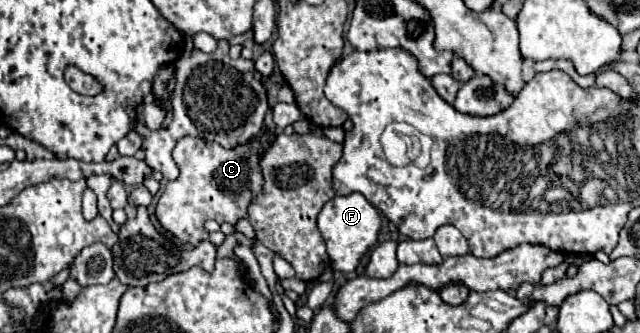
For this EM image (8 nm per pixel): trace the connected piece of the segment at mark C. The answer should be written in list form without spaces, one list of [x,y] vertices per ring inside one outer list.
[[[266,132],[242,146],[224,148],[216,142],[206,142],[204,138],[186,136],[178,140],[174,148],[174,162],[180,168],[180,176],[166,184],[164,194],[156,204],[156,218],[162,228],[166,228],[180,242],[198,246],[208,238],[204,222],[208,218],[216,222],[236,224],[240,218],[248,218],[250,202],[262,194],[262,154],[274,140],[274,132]]]

